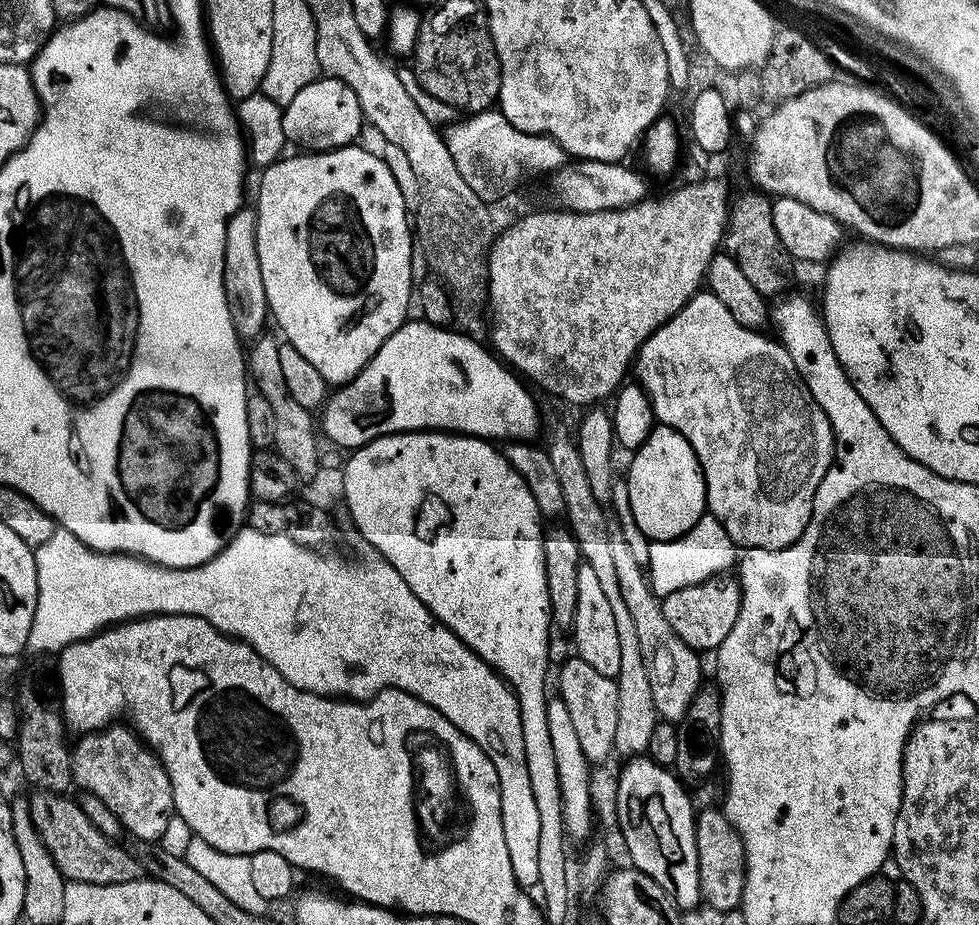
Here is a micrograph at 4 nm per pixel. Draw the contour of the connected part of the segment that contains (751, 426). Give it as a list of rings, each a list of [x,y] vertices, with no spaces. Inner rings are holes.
[[[701,290],[692,297],[690,302],[686,302],[686,306],[682,306],[682,310],[678,310],[678,314],[674,314],[662,327],[654,330],[654,334],[650,334],[650,338],[646,338],[646,342],[636,353],[634,361],[634,376],[635,372],[637,376],[635,379],[645,395],[648,396],[652,405],[653,417],[663,427],[673,428],[678,434],[682,434],[682,438],[686,438],[686,442],[690,442],[690,446],[698,458],[700,468],[704,472],[704,485],[708,495],[707,511],[718,518],[718,522],[724,527],[732,543],[744,550],[785,548],[793,544],[804,533],[812,517],[812,507],[818,486],[822,482],[826,470],[830,470],[832,459],[836,456],[836,439],[832,433],[830,418],[822,410],[822,406],[818,406],[818,402],[812,400],[806,382],[800,377],[800,372],[794,366],[794,358],[790,358],[790,354],[784,349],[779,339],[772,337],[771,340],[770,337],[763,336],[764,334],[763,331],[742,326],[738,322],[738,318],[734,318],[734,314],[730,314],[730,310],[726,310],[726,306],[722,306],[722,302],[718,302],[714,293]]]

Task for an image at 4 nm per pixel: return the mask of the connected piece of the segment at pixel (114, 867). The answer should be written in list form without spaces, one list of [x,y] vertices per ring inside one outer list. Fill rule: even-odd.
[[[43,790],[29,795],[32,817],[56,857],[64,877],[69,881],[91,883],[119,883],[141,880],[145,872],[137,862],[135,855],[120,846],[118,842],[102,834],[88,816],[81,810],[79,803],[70,800],[67,795],[54,794]]]

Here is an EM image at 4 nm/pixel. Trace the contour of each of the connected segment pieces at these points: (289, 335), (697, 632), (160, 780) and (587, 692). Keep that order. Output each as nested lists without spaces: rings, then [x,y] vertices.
[[[349,146],[333,148],[331,152],[312,152],[289,156],[265,167],[260,172],[260,193],[256,196],[254,211],[256,214],[256,241],[258,242],[258,263],[262,265],[262,286],[266,286],[266,302],[271,319],[280,327],[279,335],[287,344],[294,346],[298,354],[303,354],[318,369],[318,374],[329,385],[339,386],[353,380],[359,372],[372,361],[374,354],[409,319],[408,303],[414,300],[414,281],[412,279],[412,254],[414,251],[414,232],[410,227],[410,209],[404,205],[402,190],[394,182],[386,162],[375,151]]]
[[[721,574],[698,582],[694,586],[682,586],[682,590],[674,590],[660,600],[660,605],[662,614],[666,616],[666,622],[670,622],[670,630],[674,630],[674,634],[678,634],[678,638],[682,638],[682,642],[686,642],[686,646],[693,648],[696,653],[705,654],[704,652],[710,651],[711,648],[723,649],[726,634],[730,634],[730,630],[734,630],[734,622],[740,613],[741,595],[739,579],[732,574]]]
[[[114,727],[103,738],[93,739],[84,756],[84,772],[92,779],[95,794],[108,804],[121,825],[136,835],[137,841],[163,841],[166,825],[176,811],[164,763],[131,727]]]
[[[571,659],[560,668],[558,698],[566,702],[566,710],[570,710],[578,742],[582,742],[582,754],[586,754],[589,765],[596,766],[614,752],[614,729],[618,727],[618,686],[613,677],[598,674],[598,670],[586,661]]]

